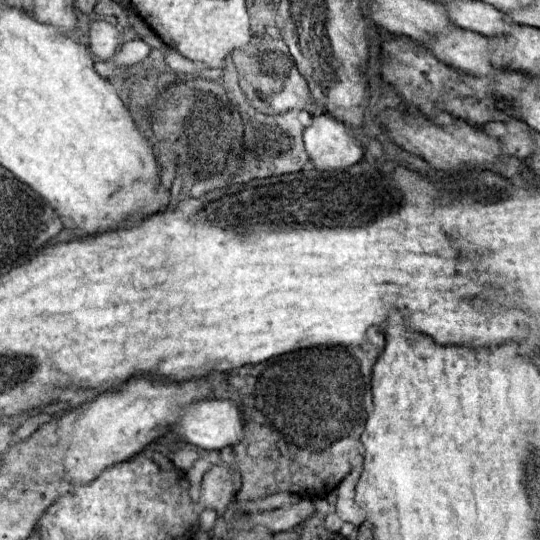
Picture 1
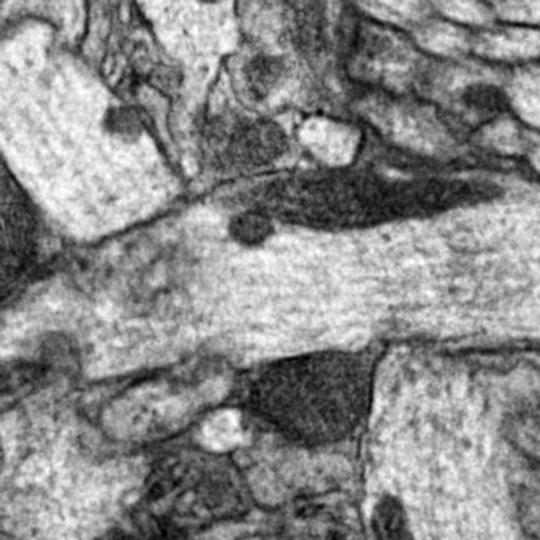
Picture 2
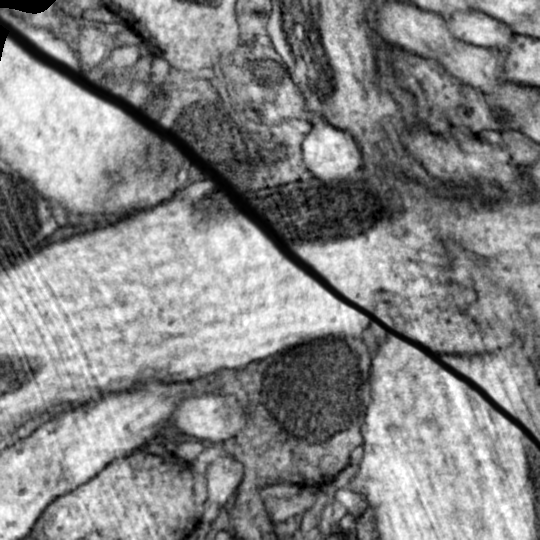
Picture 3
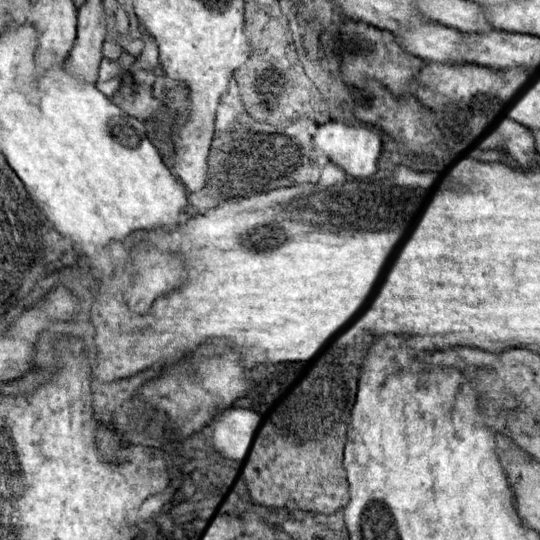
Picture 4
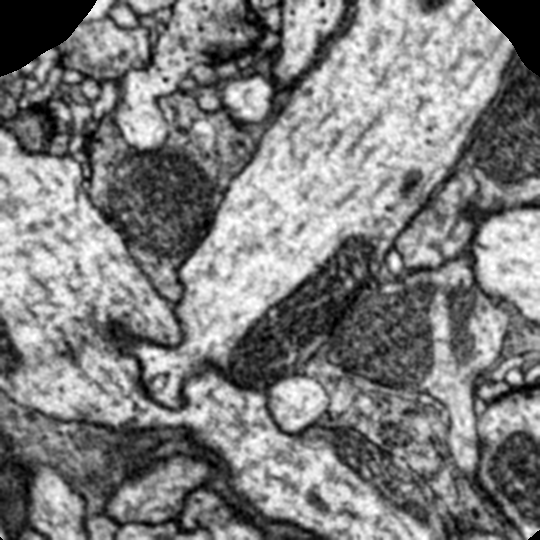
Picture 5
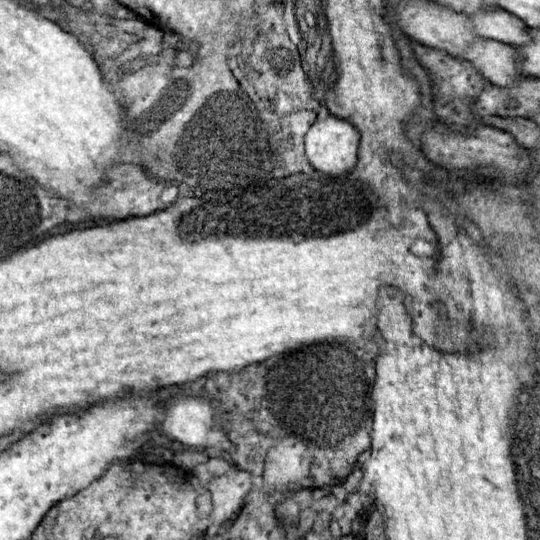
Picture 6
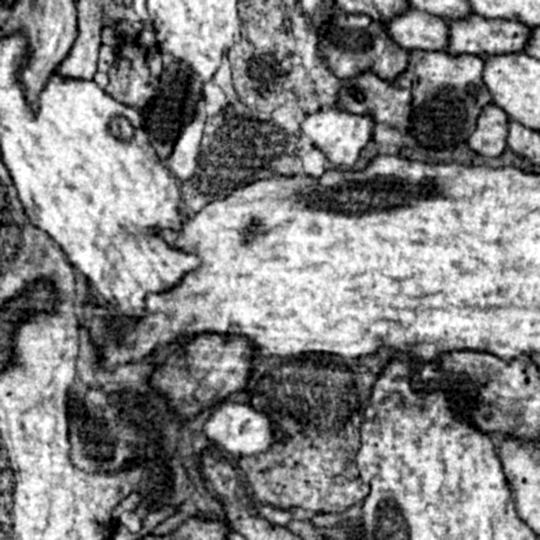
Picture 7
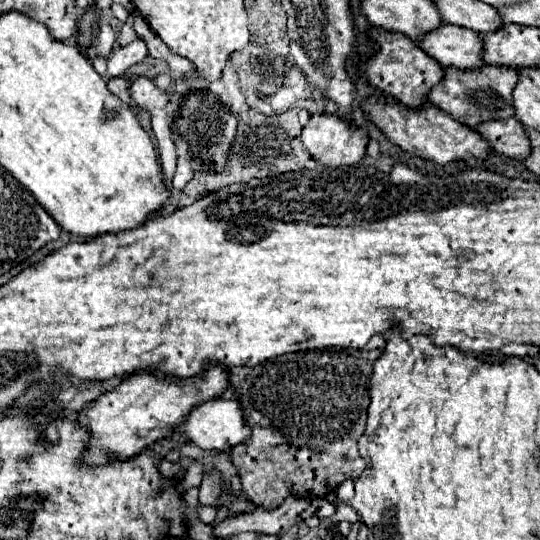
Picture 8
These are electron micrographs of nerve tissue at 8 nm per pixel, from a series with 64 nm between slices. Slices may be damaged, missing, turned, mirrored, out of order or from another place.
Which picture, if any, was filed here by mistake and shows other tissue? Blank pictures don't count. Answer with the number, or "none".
none

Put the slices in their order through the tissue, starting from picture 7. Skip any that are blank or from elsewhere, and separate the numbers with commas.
7, 4, 2, 8, 1, 3, 6, 5

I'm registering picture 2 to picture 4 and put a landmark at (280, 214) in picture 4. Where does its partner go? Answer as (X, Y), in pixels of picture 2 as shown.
(263, 200)

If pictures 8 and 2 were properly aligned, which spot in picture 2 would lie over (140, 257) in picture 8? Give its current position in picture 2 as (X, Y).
(148, 257)

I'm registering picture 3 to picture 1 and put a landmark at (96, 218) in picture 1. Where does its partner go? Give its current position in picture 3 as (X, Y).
(94, 214)

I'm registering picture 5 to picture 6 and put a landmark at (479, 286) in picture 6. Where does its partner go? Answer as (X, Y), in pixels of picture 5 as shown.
(87, 395)

